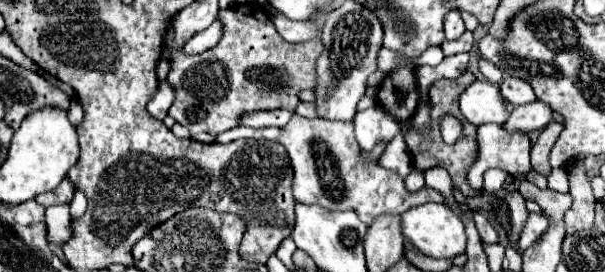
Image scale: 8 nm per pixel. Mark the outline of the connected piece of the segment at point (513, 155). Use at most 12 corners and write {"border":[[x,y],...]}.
{"border":[[499,124],[477,128],[477,162],[467,172],[473,190],[501,168],[523,180],[529,136]]}

